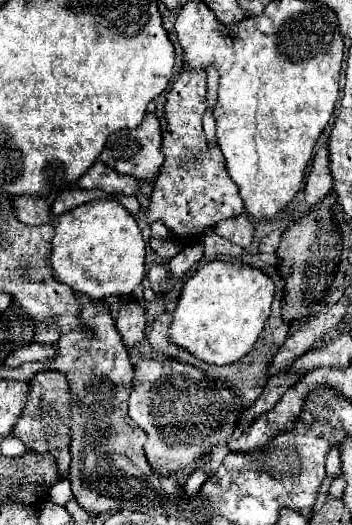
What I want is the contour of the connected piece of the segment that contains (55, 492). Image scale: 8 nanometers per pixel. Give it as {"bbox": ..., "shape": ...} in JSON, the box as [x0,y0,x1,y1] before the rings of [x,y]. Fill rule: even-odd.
{"bbox":[49,480,73,506],"shape":[[[59,480],[51,486],[49,490],[49,500],[55,502],[55,504],[61,504],[65,506],[69,500],[73,500],[73,492],[71,492],[71,486],[69,486],[69,480]]]}

